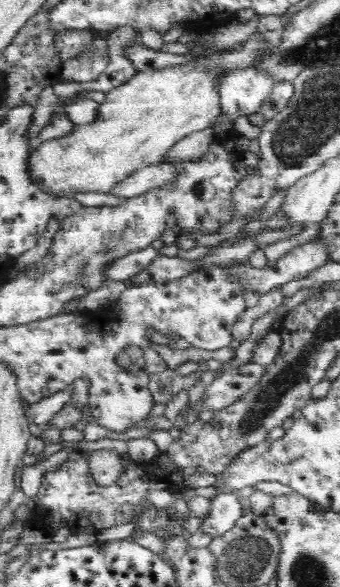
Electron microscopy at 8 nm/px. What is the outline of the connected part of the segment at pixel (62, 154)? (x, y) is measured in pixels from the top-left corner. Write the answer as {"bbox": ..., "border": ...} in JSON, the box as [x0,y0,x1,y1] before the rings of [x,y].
{"bbox":[28,27,272,197],"border":[[[260,27],[258,33],[251,34],[239,45],[216,49],[215,51],[196,54],[196,58],[179,65],[170,65],[159,69],[137,71],[137,73],[105,96],[105,101],[98,108],[98,120],[92,124],[77,125],[74,134],[64,139],[48,140],[29,154],[28,171],[32,182],[44,184],[58,197],[70,191],[94,191],[108,193],[109,190],[135,170],[145,166],[156,166],[173,145],[189,134],[204,128],[212,128],[218,124],[223,108],[220,100],[220,80],[233,71],[255,67],[260,60],[272,54],[270,40],[266,40],[268,32]]]}

